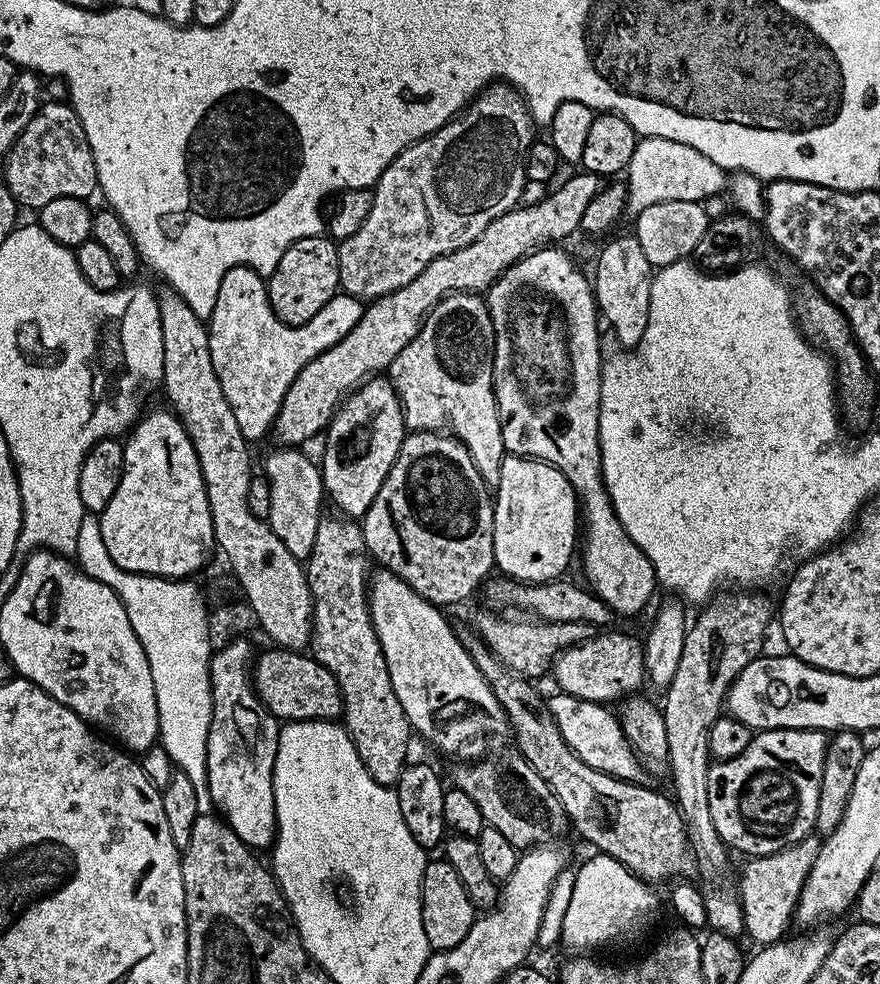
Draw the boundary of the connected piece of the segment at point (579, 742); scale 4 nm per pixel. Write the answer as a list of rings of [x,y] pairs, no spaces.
[[[557,691],[555,695],[547,697],[546,710],[552,715],[552,721],[558,726],[568,749],[586,766],[613,776],[616,780],[631,781],[634,753],[624,731],[620,729],[619,719],[613,713],[611,716],[605,705],[574,698],[562,691]]]

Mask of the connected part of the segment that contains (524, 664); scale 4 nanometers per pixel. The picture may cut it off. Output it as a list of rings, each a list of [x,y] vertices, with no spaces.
[[[485,610],[476,620],[475,635],[496,655],[496,659],[510,672],[525,678],[537,678],[547,673],[556,663],[556,657],[573,648],[575,644],[586,642],[598,634],[597,625],[578,622],[550,622],[535,618],[521,618],[516,614],[497,614]]]

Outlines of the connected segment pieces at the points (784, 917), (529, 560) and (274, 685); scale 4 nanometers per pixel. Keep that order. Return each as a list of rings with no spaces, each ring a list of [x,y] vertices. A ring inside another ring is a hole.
[[[809,834],[798,842],[786,846],[769,856],[758,856],[747,861],[740,876],[740,906],[744,910],[744,931],[747,939],[757,940],[757,945],[767,946],[783,941],[788,923],[793,923],[796,904],[800,901],[802,888],[814,858],[818,858],[822,840],[819,835]]]
[[[505,455],[500,475],[494,484],[494,558],[496,559],[495,567],[505,577],[511,577],[513,580],[521,581],[525,584],[546,584],[549,580],[559,580],[565,575],[568,563],[572,560],[572,551],[578,548],[578,501],[576,491],[570,486],[570,482],[554,466],[550,466],[541,460],[530,460],[527,456]]]
[[[279,646],[269,649],[269,652],[264,652],[261,656],[259,653],[250,668],[250,683],[256,697],[268,708],[269,713],[280,722],[339,721],[344,710],[344,699],[330,670],[317,662],[315,656],[303,651]]]

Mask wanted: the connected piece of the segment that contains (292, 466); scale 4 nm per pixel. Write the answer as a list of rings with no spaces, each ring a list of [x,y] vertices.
[[[284,446],[276,448],[264,464],[264,477],[270,488],[270,514],[268,524],[281,539],[290,554],[306,560],[312,553],[315,535],[322,519],[324,491],[323,471],[302,452],[301,449]]]

